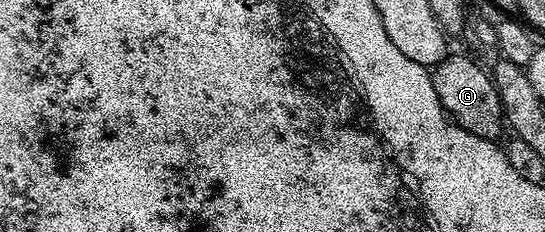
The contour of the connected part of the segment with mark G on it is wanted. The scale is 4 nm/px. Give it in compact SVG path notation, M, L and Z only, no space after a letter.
M448 53L431 70L433 89L437 92L437 100L441 100L443 110L465 132L482 138L498 139L499 133L505 130L503 105L494 80L486 69L482 70L471 58L463 54Z

